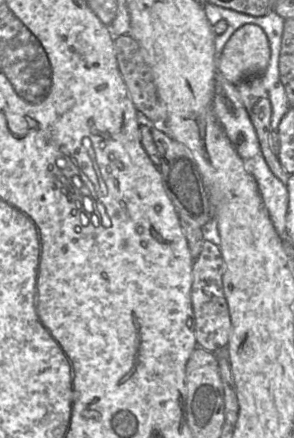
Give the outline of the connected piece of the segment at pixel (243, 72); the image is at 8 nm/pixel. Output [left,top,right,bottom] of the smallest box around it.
[217,24,270,81]

